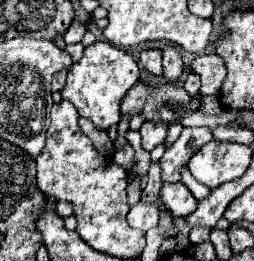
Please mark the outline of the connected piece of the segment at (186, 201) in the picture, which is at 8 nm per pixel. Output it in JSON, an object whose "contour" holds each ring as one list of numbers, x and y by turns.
{"contour":[[165,182,161,188,161,198,173,216,189,216,197,208,197,200,183,182,175,182,175,184]]}

